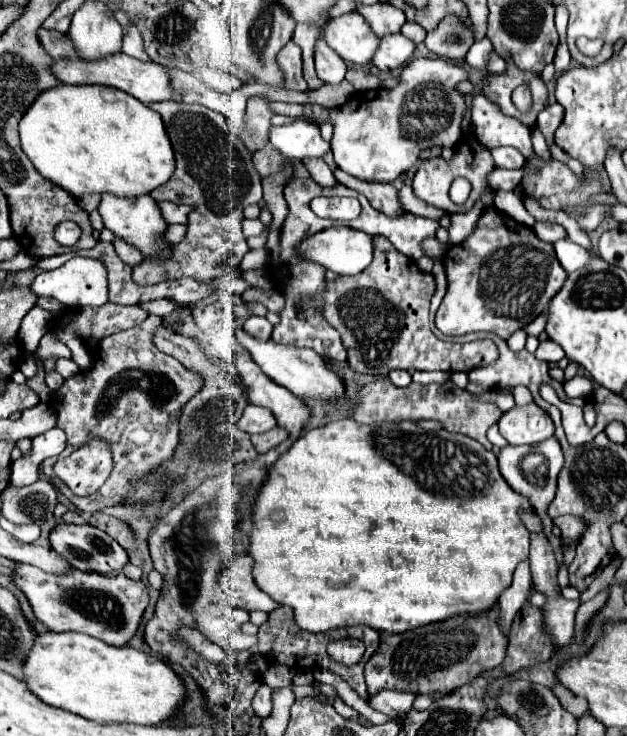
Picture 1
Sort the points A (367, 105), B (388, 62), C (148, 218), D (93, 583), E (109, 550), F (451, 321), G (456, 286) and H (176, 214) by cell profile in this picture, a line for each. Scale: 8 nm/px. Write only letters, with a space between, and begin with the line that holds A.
A
B
C
D
E
F G
H

